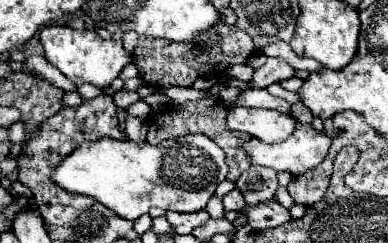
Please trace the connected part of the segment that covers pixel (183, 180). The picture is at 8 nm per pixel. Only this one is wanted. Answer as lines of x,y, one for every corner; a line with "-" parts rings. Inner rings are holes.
182,135
176,139
166,139
158,145
150,145
148,141
136,143
132,139
112,139
102,137
98,141
84,141
78,149
66,155
60,165
52,171
52,183
62,187
72,195
88,195
100,201
104,207
112,209
116,215
124,219
138,219
140,215
148,213
152,207
160,207
164,211
178,211
178,213
194,213
202,211
208,199
214,195
216,185
226,179
228,165
224,151
206,135

